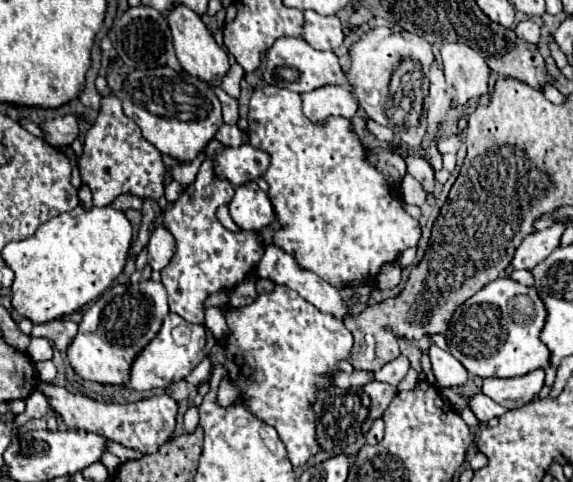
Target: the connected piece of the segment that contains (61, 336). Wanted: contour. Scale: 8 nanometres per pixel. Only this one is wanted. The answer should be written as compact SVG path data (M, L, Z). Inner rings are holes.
M51 321L47 325L35 325L31 331L31 337L45 337L49 341L53 341L53 345L59 351L65 351L67 345L73 341L73 337L77 335L77 323L75 321Z

